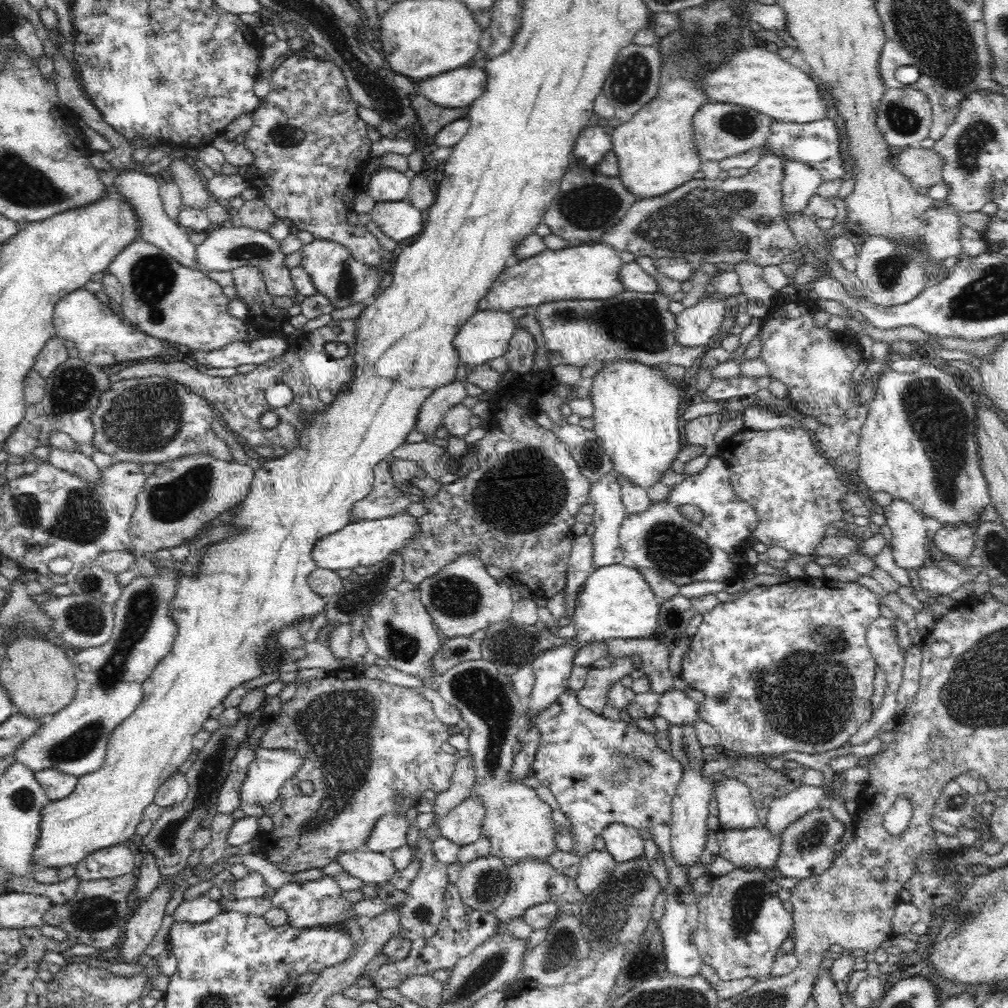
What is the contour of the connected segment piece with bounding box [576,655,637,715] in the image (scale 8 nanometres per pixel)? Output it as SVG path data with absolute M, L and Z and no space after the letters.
M631 655L616 658L609 667L592 666L587 673L585 685L580 690L576 690L580 704L594 714L602 715L604 706L609 703L608 690L612 688L614 682L619 682L624 676L630 675L636 663Z

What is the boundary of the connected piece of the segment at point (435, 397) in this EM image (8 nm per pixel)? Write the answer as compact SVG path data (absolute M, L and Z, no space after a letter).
M452 380L446 386L440 386L424 401L417 416L416 432L432 440L436 434L436 428L443 426L444 414L452 406L462 403L467 395L465 382L466 380Z

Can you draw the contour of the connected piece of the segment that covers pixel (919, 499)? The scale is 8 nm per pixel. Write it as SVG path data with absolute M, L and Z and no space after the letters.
M925 359L912 373L896 372L886 367L872 382L873 400L861 428L859 475L868 490L885 492L892 499L908 502L924 519L930 518L942 527L968 527L979 524L979 517L991 505L988 481L980 466L976 444L976 401L968 398L949 370L933 359Z

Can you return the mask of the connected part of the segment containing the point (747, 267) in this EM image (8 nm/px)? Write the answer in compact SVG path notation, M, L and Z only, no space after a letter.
M738 262L734 264L738 273L741 292L750 300L758 300L763 306L770 306L776 291L762 277L762 266L753 262Z

